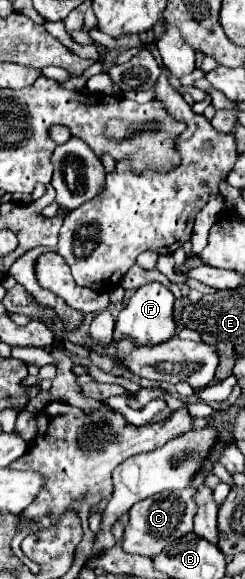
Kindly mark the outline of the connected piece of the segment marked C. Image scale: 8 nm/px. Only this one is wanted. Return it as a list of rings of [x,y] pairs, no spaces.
[[[184,488],[182,494],[172,502],[172,496],[168,492],[164,494],[154,494],[130,508],[130,520],[124,530],[124,540],[122,548],[130,554],[140,554],[140,556],[150,556],[160,554],[160,550],[172,542],[182,538],[184,534],[192,532],[192,522],[198,512],[198,504],[194,502],[194,496],[198,494],[196,488]]]

